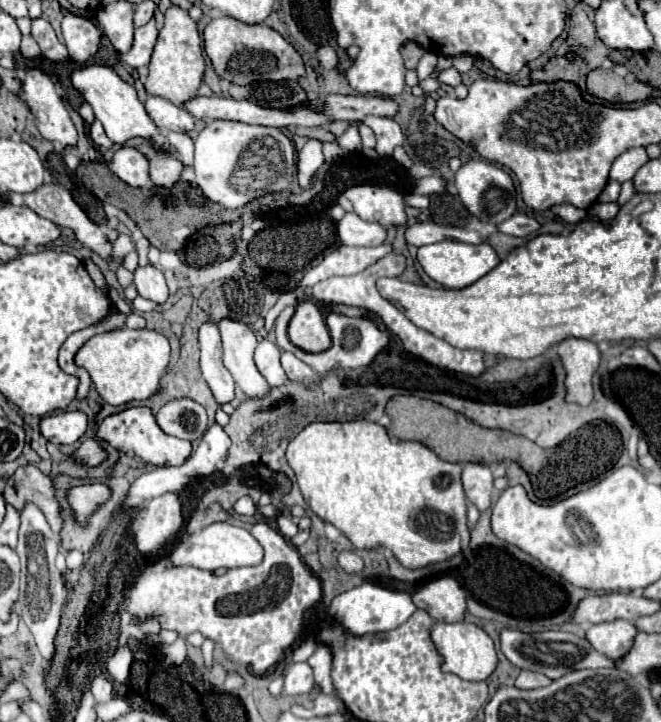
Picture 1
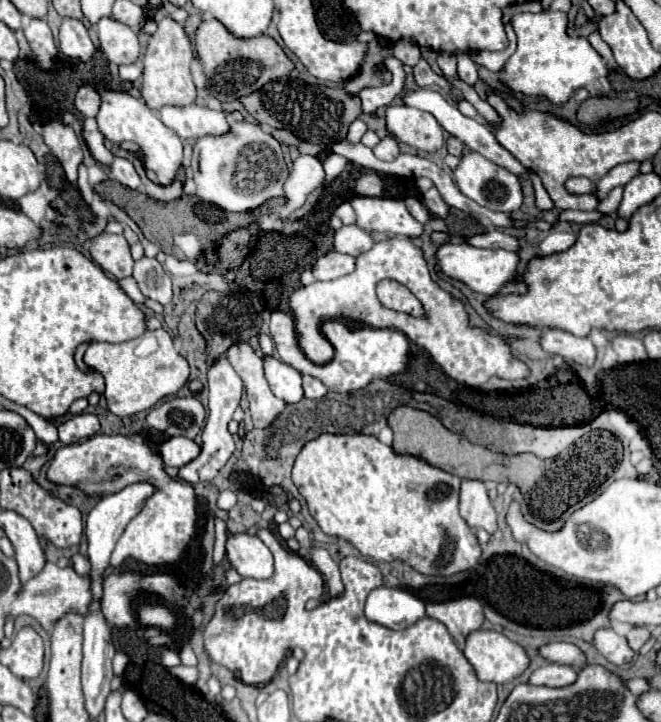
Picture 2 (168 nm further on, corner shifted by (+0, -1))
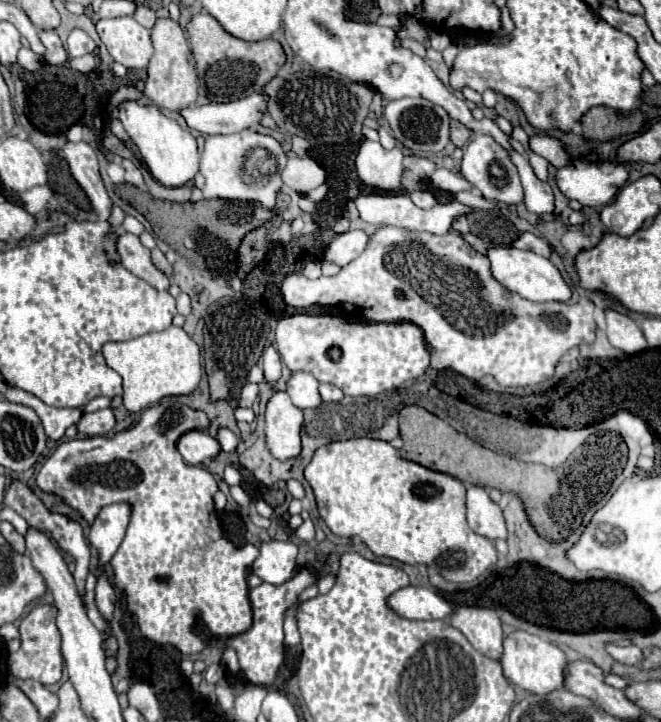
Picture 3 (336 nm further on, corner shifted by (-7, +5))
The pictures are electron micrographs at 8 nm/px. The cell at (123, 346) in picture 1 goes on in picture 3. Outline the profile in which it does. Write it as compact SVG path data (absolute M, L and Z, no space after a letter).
M178 326L150 332L126 342L108 342L102 348L106 364L124 380L124 406L130 412L146 410L166 396L190 396L200 384L200 348Z

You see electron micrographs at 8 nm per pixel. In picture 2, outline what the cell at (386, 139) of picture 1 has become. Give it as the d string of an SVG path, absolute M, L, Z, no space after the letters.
M387 134L387 136L383 136L383 140L373 148L373 152L375 152L375 156L379 158L379 160L395 160L397 156L399 156L399 142L397 142L397 138L395 136L391 136L391 134Z

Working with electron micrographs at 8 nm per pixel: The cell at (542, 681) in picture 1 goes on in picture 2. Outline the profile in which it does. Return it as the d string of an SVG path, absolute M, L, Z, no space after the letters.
M545 664L541 668L537 668L531 676L529 676L529 684L533 686L567 686L573 684L573 680L577 678L577 670L569 668L569 666L559 666L559 664Z

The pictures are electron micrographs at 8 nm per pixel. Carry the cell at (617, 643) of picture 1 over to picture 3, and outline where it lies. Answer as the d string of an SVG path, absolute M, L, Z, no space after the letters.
M608 644L606 650L608 650L608 654L610 654L616 662L628 664L628 666L640 666L640 662L642 662L642 658L644 658L644 654L642 654L642 650L640 650L638 646L624 646L624 648L620 648L620 646Z

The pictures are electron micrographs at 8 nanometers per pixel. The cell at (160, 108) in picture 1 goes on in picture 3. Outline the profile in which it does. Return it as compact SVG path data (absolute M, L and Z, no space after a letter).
M254 92L236 102L210 102L206 106L190 106L182 110L188 126L204 134L234 134L256 126L266 114L268 96Z

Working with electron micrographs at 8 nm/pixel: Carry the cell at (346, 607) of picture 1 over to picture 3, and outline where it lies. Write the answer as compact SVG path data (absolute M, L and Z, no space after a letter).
M408 586L388 598L388 606L410 620L444 620L450 618L454 606L434 588Z

